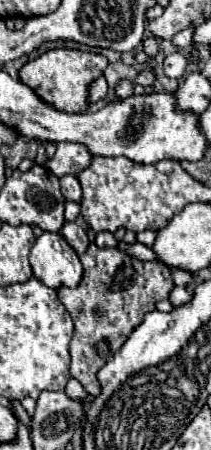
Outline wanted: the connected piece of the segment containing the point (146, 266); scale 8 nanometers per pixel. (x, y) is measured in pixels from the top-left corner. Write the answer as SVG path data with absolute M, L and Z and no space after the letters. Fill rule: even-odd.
M94 243L80 257L84 277L76 289L58 289L58 297L74 321L74 337L70 341L70 375L82 383L88 395L100 395L96 373L124 345L132 329L136 329L156 303L168 299L174 289L170 269L158 261L140 261L116 249L100 249ZM134 319L134 325L132 325Z

